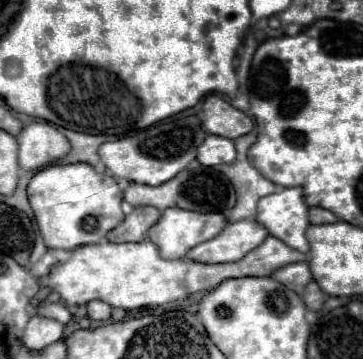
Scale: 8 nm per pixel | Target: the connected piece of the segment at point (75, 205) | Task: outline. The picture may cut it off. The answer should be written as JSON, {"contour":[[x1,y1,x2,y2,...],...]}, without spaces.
{"contour":[[82,162,48,166,36,172,28,184,28,200,48,248,74,250,84,244,98,244,124,220,122,192,116,180]]}

